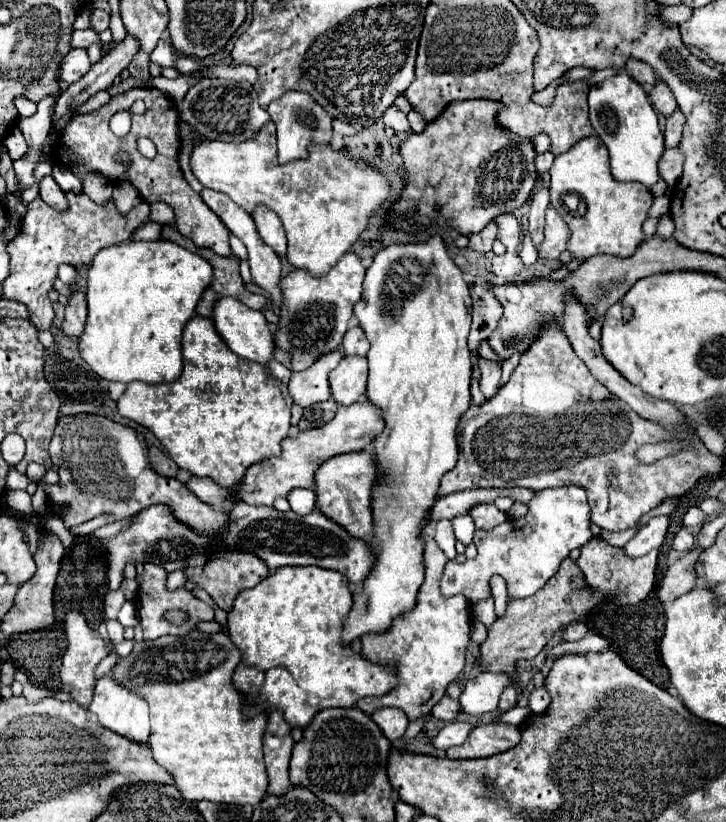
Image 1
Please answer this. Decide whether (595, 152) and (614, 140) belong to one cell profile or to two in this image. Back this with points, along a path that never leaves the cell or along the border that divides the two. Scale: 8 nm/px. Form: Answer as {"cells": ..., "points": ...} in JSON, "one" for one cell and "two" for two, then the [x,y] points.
{"cells":"two","points":[[594,135],[597,135],[602,140],[602,143],[605,143],[610,156],[611,174],[617,180],[621,182],[635,181],[650,189]]}

